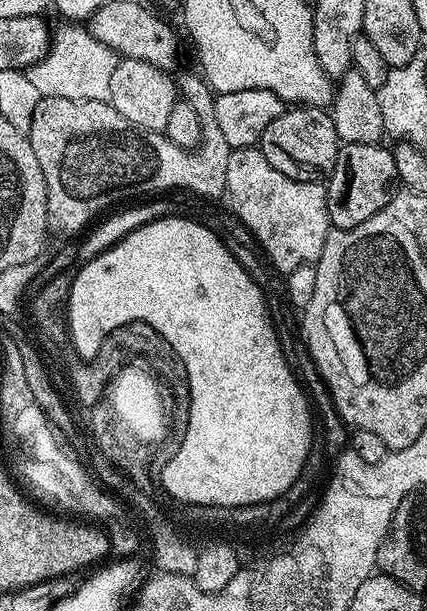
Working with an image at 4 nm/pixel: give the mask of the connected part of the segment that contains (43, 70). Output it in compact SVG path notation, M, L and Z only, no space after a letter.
M65 23L58 33L56 30L52 34L45 58L36 61L24 72L27 79L31 79L35 91L39 91L42 97L58 97L59 99L75 99L76 101L108 101L111 95L111 74L115 72L118 60L119 55L116 51L99 43L99 39L95 39L89 34L88 28L77 23Z

